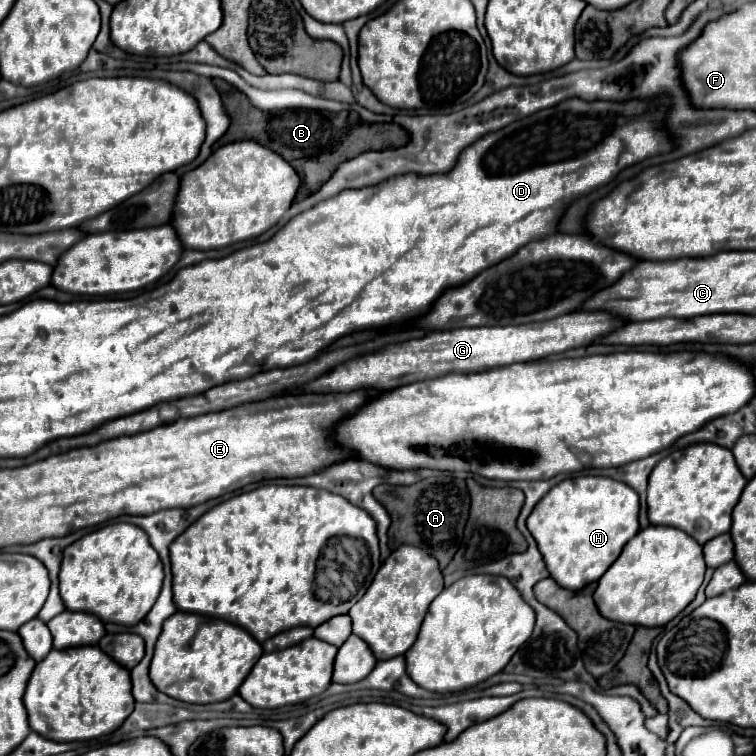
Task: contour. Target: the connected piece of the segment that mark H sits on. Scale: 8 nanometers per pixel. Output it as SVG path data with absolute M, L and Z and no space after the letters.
M580 476L566 478L556 484L528 516L526 522L530 534L534 536L550 576L568 590L580 590L590 582L600 580L600 576L612 566L620 556L624 544L638 532L638 494L624 482L606 478L606 476Z

